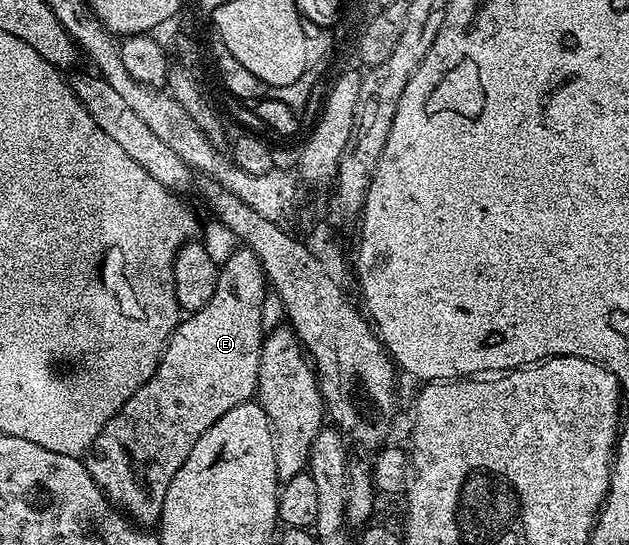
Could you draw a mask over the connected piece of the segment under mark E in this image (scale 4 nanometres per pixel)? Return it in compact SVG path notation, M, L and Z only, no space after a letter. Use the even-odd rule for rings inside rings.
M239 246L227 261L219 264L213 298L172 327L157 370L115 415L115 428L119 432L127 428L127 440L119 440L119 444L131 444L131 468L135 468L135 476L131 476L131 511L127 516L135 512L130 519L139 516L136 525L158 525L155 512L161 514L165 490L173 482L173 474L181 470L185 458L189 458L189 450L193 450L197 438L221 414L256 395L265 335L265 292L263 267L257 254L249 247Z

